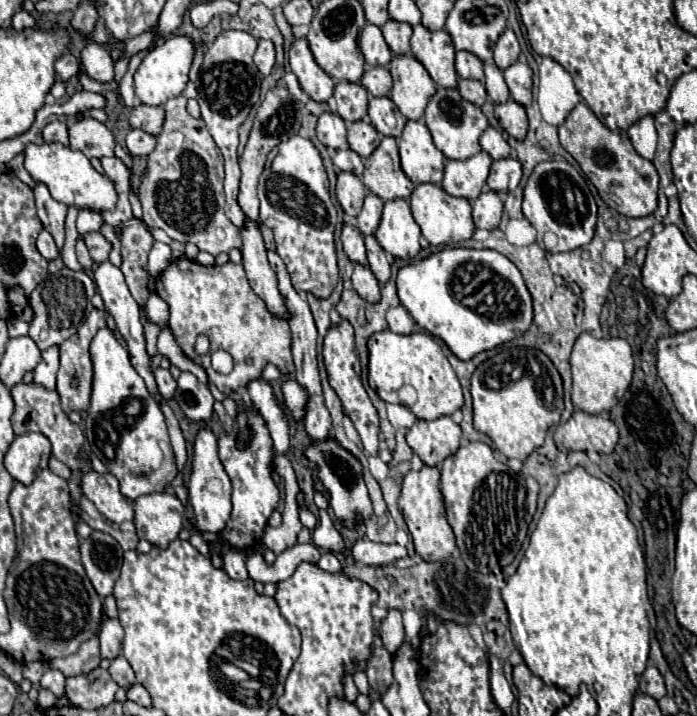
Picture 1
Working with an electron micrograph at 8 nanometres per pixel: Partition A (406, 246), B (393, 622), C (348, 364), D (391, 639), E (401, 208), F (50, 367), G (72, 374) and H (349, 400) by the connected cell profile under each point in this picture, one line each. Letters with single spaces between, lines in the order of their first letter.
A E
B D
C H
F
G

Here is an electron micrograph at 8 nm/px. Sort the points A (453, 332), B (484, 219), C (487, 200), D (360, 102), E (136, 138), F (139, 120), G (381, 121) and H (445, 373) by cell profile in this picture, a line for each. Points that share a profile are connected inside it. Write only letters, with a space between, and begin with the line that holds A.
A
B C
D
E
F
G
H

